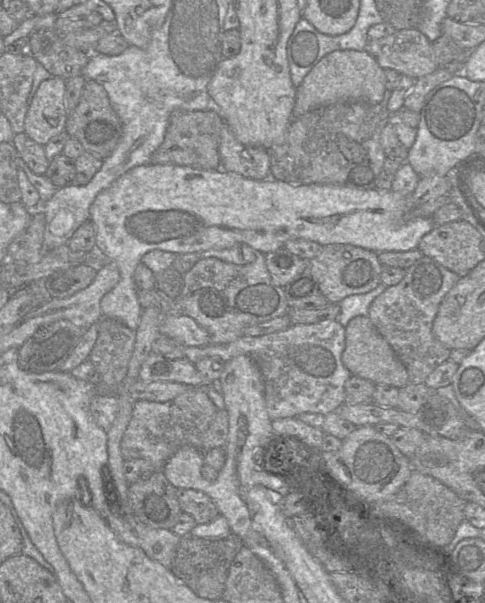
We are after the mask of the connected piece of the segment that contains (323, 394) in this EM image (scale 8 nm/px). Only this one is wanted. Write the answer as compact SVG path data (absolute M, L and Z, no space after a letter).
M336 320L292 324L282 331L262 336L244 335L226 344L203 347L176 344L194 364L206 357L218 357L228 362L238 355L250 356L264 379L266 409L271 420L296 417L301 413L326 415L338 411L345 402L344 384L352 375L341 359L345 348L345 327Z

